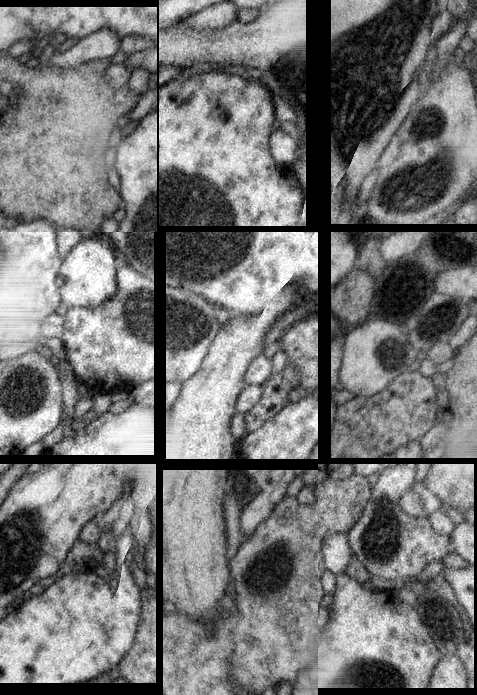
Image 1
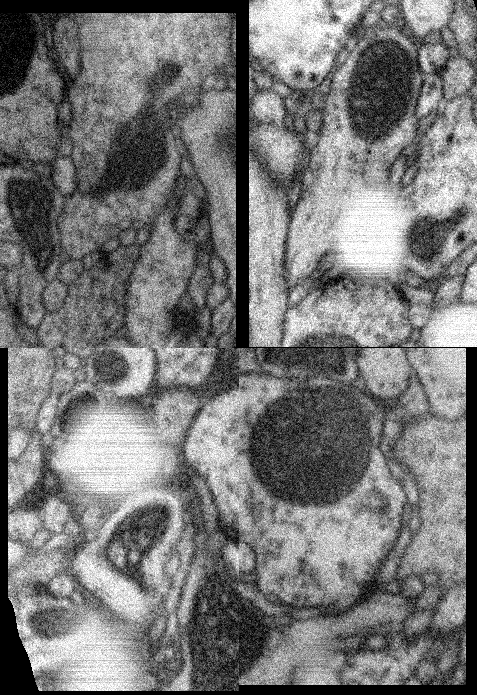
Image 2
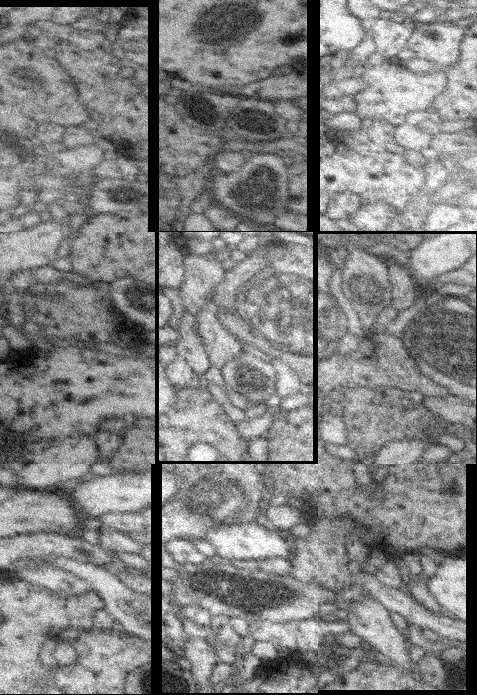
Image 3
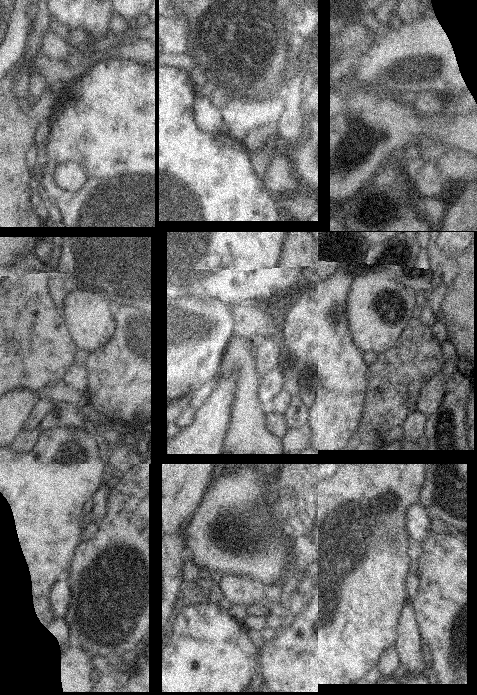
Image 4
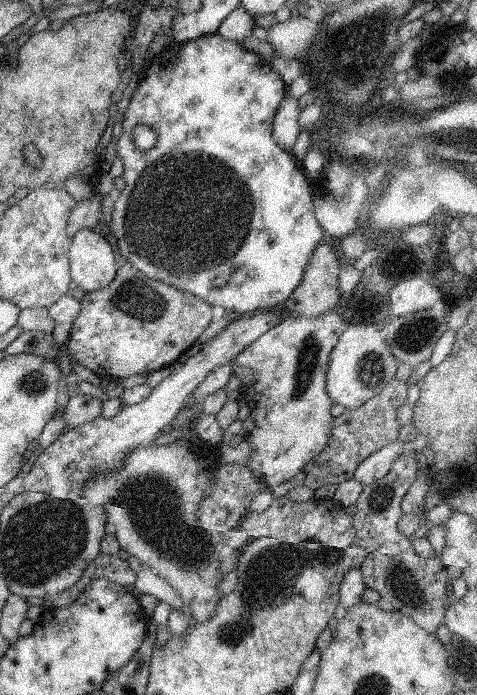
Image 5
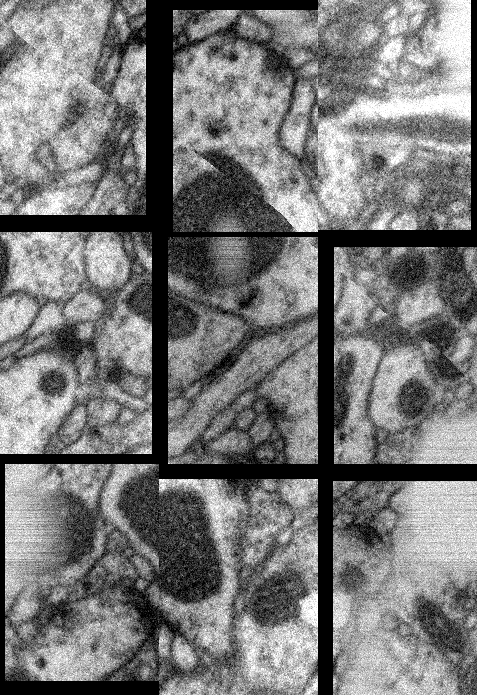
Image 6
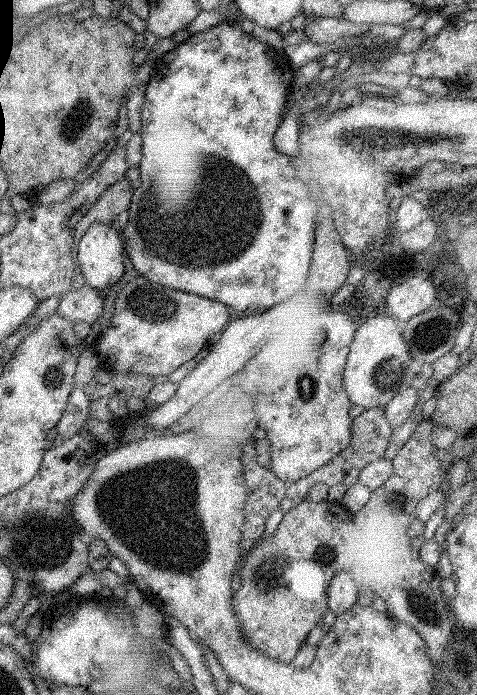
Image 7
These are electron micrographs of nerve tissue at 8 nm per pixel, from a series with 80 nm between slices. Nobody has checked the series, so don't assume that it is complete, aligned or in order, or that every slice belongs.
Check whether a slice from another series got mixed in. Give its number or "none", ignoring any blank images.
3

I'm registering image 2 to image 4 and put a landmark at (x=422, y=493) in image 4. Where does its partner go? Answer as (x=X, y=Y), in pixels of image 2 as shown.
(x=56, y=202)

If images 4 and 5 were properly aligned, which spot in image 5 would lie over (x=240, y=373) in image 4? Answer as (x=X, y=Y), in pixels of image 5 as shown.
(x=196, y=373)

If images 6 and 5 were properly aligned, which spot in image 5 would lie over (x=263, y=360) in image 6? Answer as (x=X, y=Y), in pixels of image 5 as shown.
(x=231, y=344)

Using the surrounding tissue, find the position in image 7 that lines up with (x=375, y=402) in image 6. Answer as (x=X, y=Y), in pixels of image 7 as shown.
(x=347, y=378)

